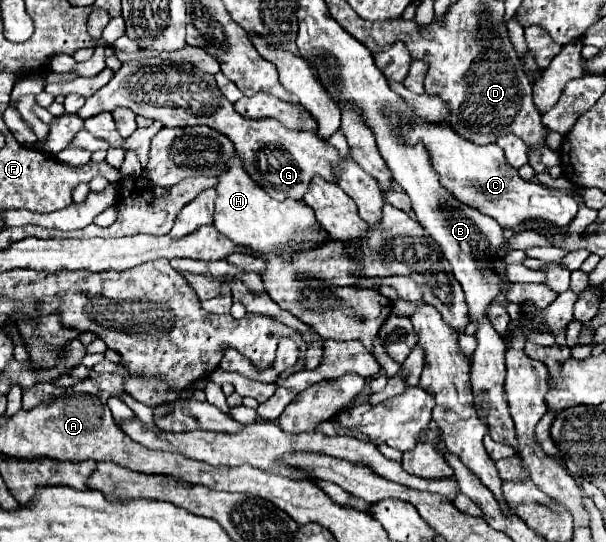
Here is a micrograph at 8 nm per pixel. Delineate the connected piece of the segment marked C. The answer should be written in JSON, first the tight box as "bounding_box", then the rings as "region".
{"bounding_box":[401,120,579,228],"region":[[[419,120],[417,124],[409,124],[409,128],[401,132],[401,138],[405,140],[405,144],[425,144],[431,166],[439,174],[441,186],[447,192],[453,192],[453,196],[463,204],[495,218],[503,228],[515,228],[525,220],[545,220],[553,226],[565,228],[579,210],[579,204],[573,196],[547,188],[539,182],[527,182],[519,178],[517,170],[507,164],[497,144],[473,144],[457,136],[449,128],[449,124],[425,124],[423,120]]]}

